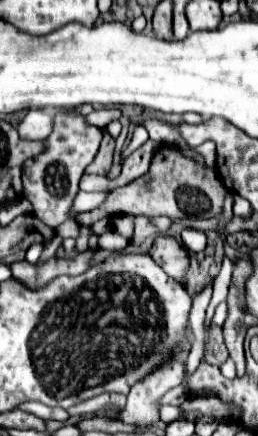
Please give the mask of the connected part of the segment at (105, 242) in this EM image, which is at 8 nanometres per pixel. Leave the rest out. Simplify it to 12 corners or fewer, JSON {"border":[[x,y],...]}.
{"border":[[110,230],[99,235],[96,249],[120,251],[128,241]]}

